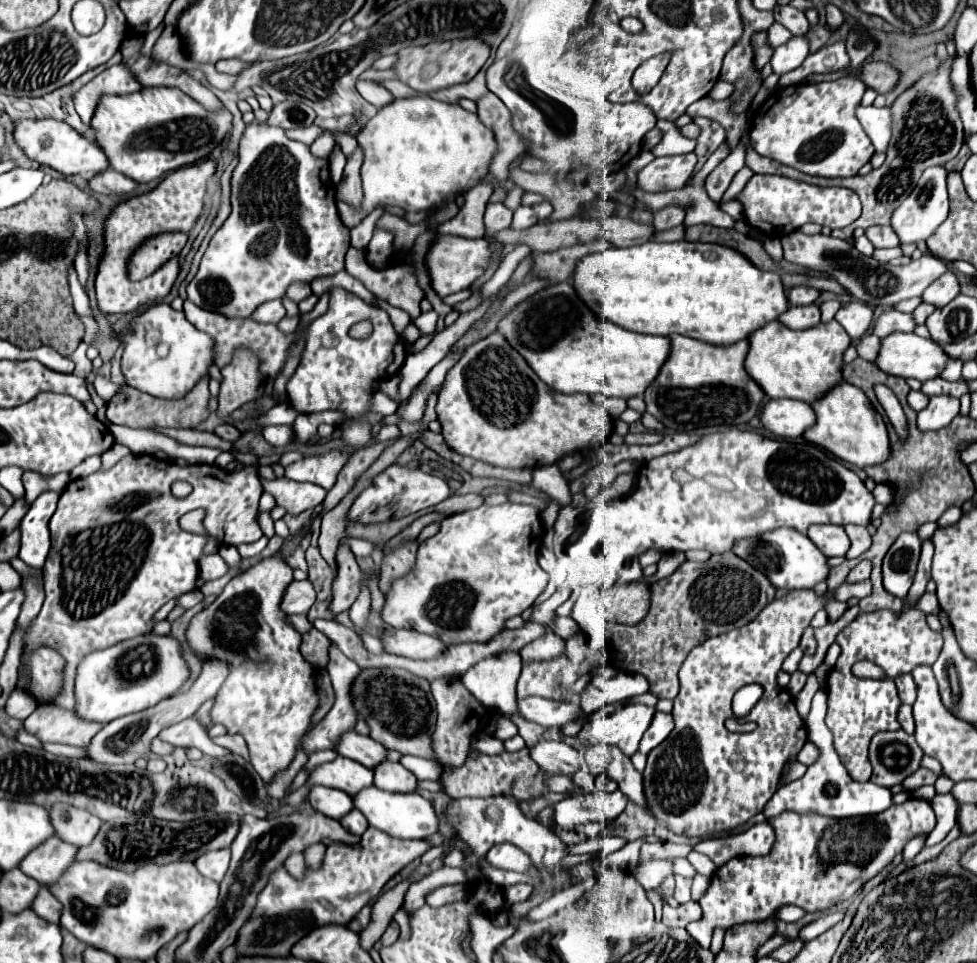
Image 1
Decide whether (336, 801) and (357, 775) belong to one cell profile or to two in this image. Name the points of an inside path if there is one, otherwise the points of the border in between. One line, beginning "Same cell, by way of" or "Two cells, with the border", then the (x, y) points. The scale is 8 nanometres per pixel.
Two cells, with the border (306, 799), (310, 789), (316, 785), (339, 789), (352, 796)

